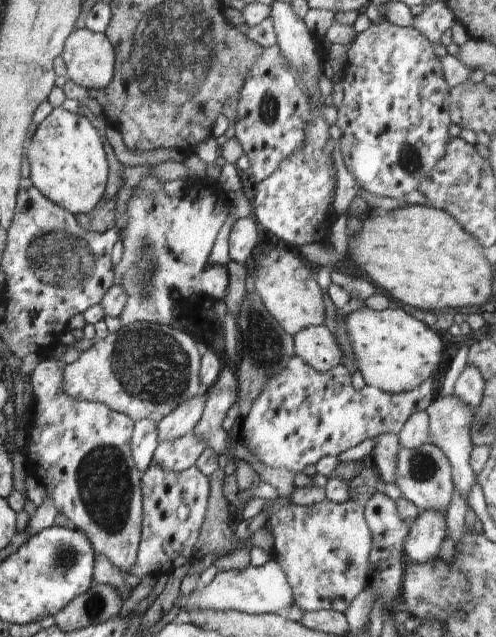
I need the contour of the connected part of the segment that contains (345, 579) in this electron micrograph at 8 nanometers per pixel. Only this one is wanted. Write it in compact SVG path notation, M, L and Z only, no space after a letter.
M278 497L274 501L267 500L262 511L267 511L264 527L273 535L272 556L291 585L295 606L303 611L331 609L344 613L353 598L364 590L366 574L371 572L368 558L372 540L364 517L364 504L353 499L334 503L326 498L313 506L301 506Z

